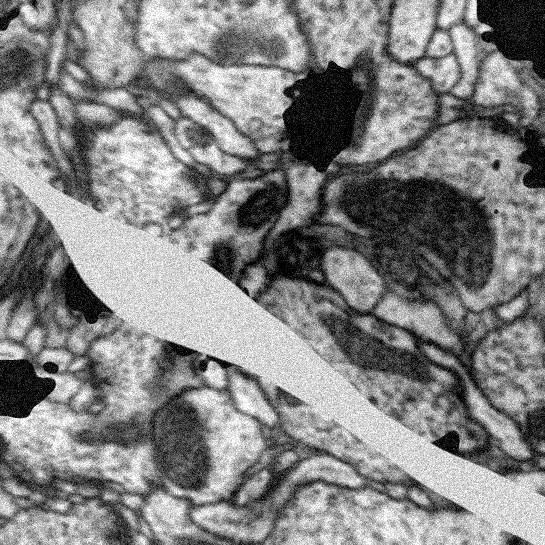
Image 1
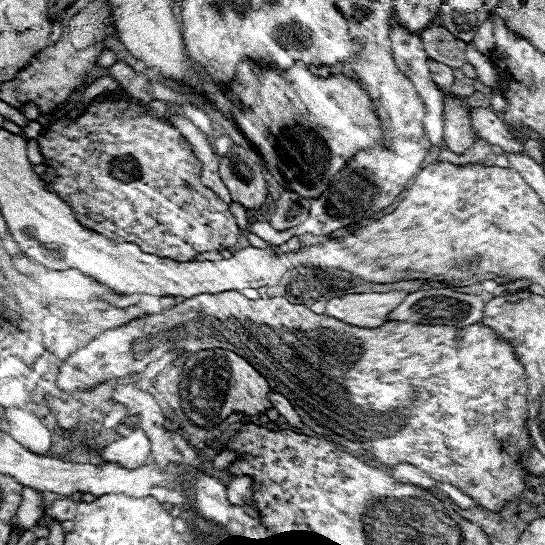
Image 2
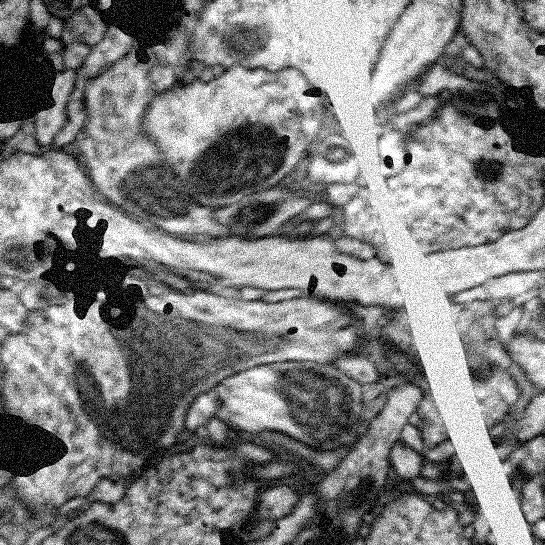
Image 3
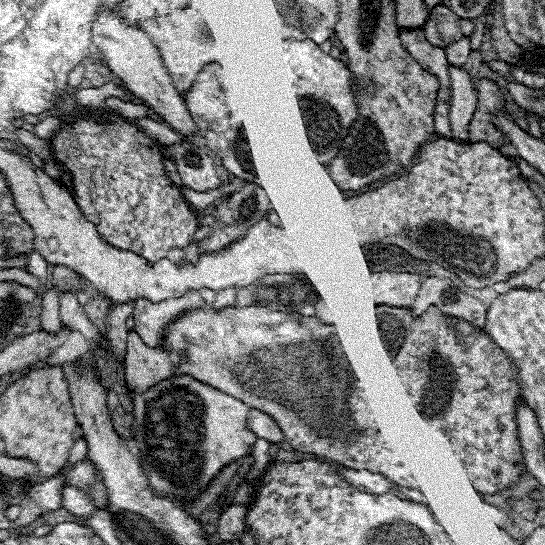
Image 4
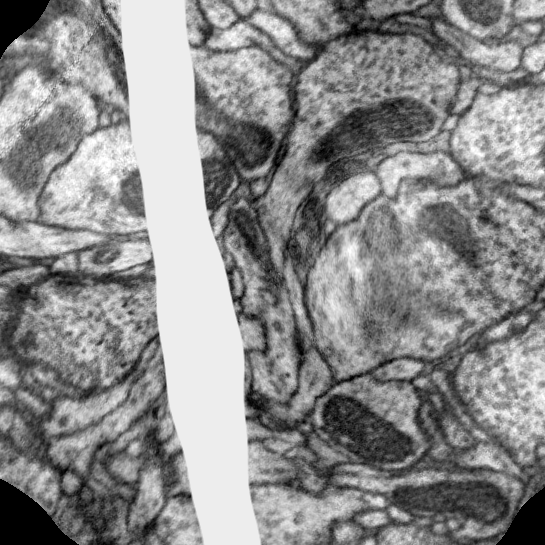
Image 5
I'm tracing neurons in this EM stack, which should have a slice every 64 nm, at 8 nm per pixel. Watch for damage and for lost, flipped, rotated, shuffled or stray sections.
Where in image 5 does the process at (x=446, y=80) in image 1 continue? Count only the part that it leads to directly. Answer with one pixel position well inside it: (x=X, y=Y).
(x=243, y=34)

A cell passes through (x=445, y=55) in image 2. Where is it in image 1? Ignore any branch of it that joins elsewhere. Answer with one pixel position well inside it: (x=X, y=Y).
(x=440, y=46)

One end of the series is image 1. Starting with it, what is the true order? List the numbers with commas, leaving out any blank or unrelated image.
1, 5, 4, 3, 2

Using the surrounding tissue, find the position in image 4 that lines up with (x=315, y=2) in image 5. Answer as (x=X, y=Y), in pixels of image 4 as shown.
(x=503, y=104)

